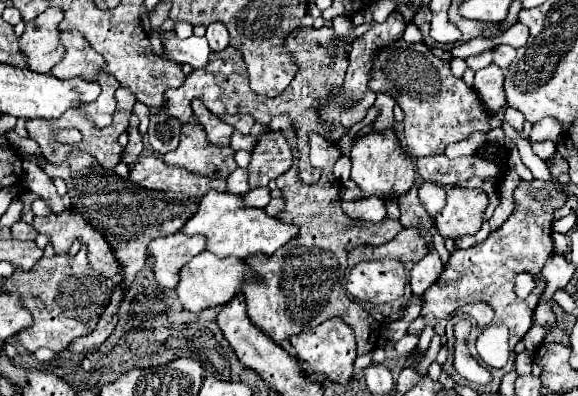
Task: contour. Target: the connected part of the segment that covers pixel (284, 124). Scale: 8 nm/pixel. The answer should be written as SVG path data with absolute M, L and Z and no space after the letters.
M275 116L269 124L269 130L273 130L273 132L285 130L291 148L297 148L297 134L295 134L295 128L293 128L293 120L289 120L289 116Z

